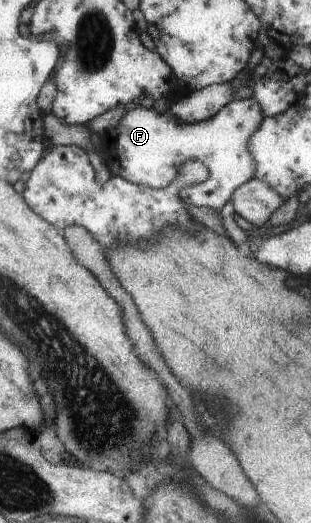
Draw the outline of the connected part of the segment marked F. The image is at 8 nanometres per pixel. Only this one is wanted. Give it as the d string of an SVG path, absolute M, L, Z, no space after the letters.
M254 97L234 99L211 119L192 124L180 123L169 110L159 114L153 108L136 105L119 120L114 130L102 136L102 154L106 156L105 163L112 176L153 189L173 183L185 160L200 159L209 168L210 176L197 185L182 187L179 197L185 204L208 207L220 213L232 193L255 177L255 158L249 152L249 140L264 117Z

